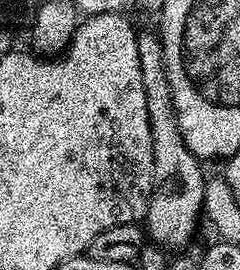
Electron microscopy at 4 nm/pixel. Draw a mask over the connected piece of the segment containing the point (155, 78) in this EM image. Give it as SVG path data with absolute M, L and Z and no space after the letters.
M154 30L138 32L137 57L141 57L141 85L145 85L145 105L149 109L149 129L153 137L153 177L145 231L163 249L183 247L194 237L204 214L203 194L207 183L203 175L204 164L187 148L181 129L177 129L163 46Z

